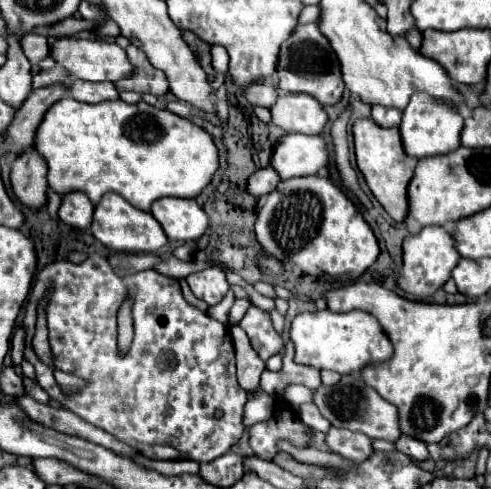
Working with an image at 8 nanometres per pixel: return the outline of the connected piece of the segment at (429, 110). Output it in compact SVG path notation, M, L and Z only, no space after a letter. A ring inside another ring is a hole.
M427 94L411 96L411 102L403 110L403 120L399 126L403 150L407 152L407 156L413 158L443 156L447 152L453 152L455 148L461 146L461 130L463 130L463 116L455 108Z

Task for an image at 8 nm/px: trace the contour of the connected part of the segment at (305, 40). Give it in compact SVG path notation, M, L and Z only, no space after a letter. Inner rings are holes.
M301 24L293 30L293 34L281 44L279 62L277 62L279 88L285 92L307 92L315 96L321 104L335 104L341 100L345 84L343 72L339 68L339 60L331 42L319 32L319 24Z

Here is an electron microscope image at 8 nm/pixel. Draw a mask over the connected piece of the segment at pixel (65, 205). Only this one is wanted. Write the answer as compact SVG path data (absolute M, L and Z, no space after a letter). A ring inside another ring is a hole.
M67 192L59 206L59 218L73 228L87 228L93 216L93 204L81 192Z

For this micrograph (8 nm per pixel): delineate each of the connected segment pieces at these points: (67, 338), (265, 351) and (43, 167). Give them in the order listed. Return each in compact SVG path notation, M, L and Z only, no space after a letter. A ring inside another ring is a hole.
M91 254L85 262L73 264L67 260L53 262L45 266L33 284L23 326L27 328L25 340L25 358L35 366L35 376L41 388L57 400L63 408L75 412L89 424L103 428L113 434L117 440L121 436L133 436L123 440L125 444L151 452L151 448L161 448L161 460L195 460L195 462L211 462L231 450L233 444L243 436L243 406L247 400L245 390L237 384L235 376L235 350L229 328L221 322L209 318L205 312L193 308L185 302L179 280L159 274L157 270L143 270L131 276L117 276L109 266L107 258L99 254ZM43 292L47 292L47 328L49 328L49 346L53 364L47 366L39 360L33 350L35 322L37 322L37 300L43 300ZM131 298L133 300L133 326L135 338L127 356L117 354L117 314L121 304ZM59 368L63 372L77 374L91 384L75 394L65 396L59 384L53 378L53 370Z
M251 306L247 310L247 314L241 318L239 326L249 336L249 342L255 348L255 352L259 354L261 360L269 360L273 354L281 354L283 352L283 340L273 330L269 314L259 310L257 306Z
M33 144L23 152L23 156L15 156L11 162L11 182L13 192L17 198L31 206L41 208L47 200L47 162L37 152L37 146Z

